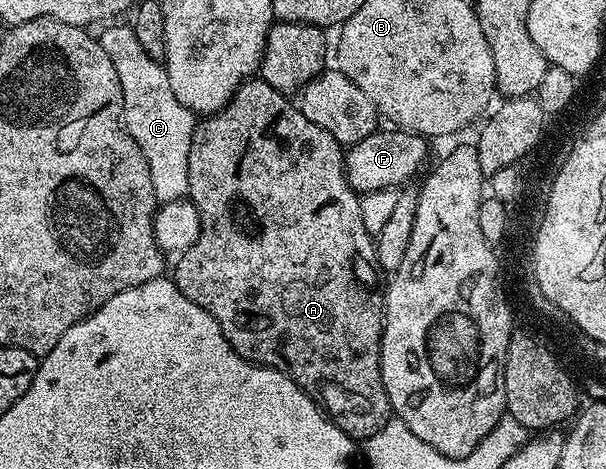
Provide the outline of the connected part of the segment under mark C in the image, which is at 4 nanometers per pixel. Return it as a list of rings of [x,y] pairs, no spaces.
[[[108,24],[98,37],[106,56],[114,60],[114,72],[118,72],[118,84],[122,84],[124,128],[142,148],[146,164],[150,164],[150,184],[154,184],[157,203],[178,201],[188,192],[188,161],[190,140],[196,131],[197,115],[182,105],[170,89],[168,68],[159,58],[151,58],[142,48],[131,25]]]

